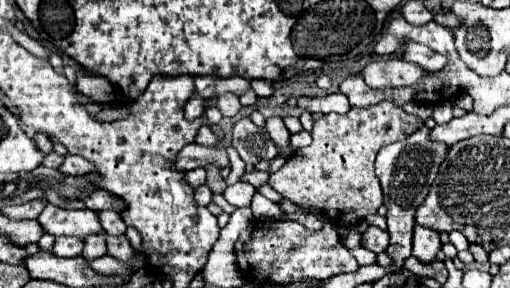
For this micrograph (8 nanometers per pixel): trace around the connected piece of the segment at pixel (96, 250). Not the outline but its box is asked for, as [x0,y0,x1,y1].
[84,234,106,260]

